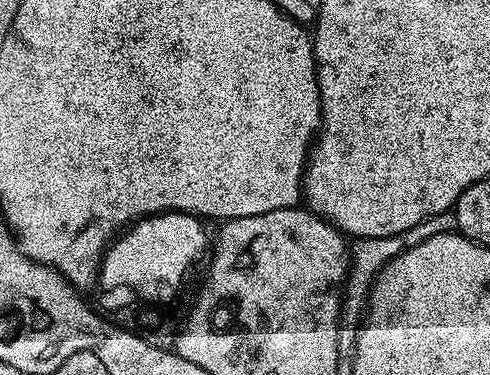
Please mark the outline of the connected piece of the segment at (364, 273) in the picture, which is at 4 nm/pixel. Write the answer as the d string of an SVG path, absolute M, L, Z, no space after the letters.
M455 211L443 212L422 221L410 231L401 236L387 236L386 238L366 238L365 236L353 239L350 244L350 267L346 277L346 283L342 288L342 332L345 337L355 337L359 327L364 323L364 317L368 310L368 295L372 293L372 284L376 281L376 275L389 264L398 253L410 248L418 242L426 242L434 234L443 232L455 232Z

